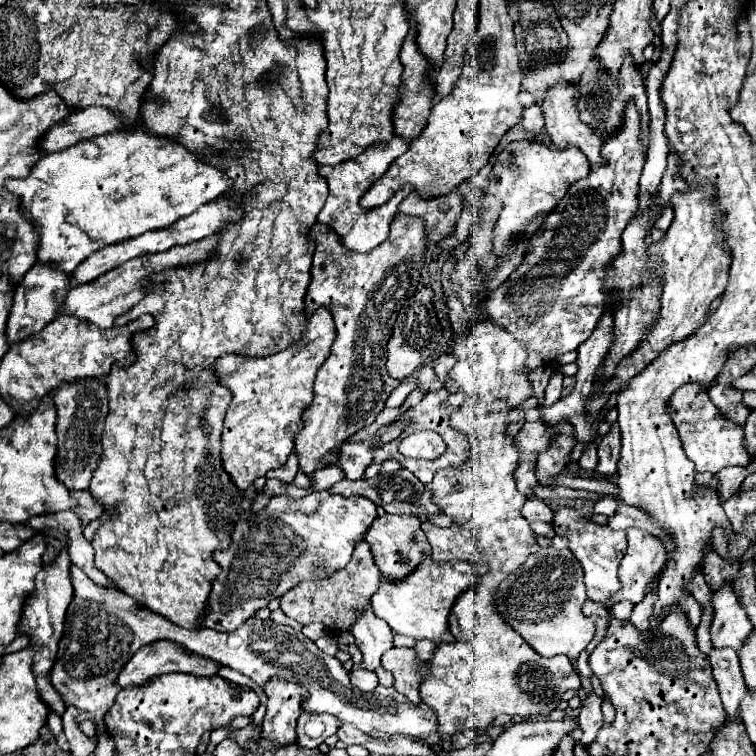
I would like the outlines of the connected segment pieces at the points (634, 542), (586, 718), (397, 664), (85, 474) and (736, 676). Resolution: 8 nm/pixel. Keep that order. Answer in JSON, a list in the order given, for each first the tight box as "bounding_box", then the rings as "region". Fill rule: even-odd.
[{"bounding_box":[613,528,667,602],"region":[[[639,528],[627,530],[627,554],[619,566],[619,578],[623,588],[615,592],[613,602],[631,600],[641,602],[649,590],[653,578],[667,562],[667,550],[663,542]]]},{"bounding_box":[577,692,603,744],"region":[[[591,692],[581,706],[581,712],[579,712],[577,720],[579,720],[579,726],[583,730],[583,738],[581,738],[583,744],[591,744],[593,738],[597,738],[599,728],[603,726],[601,704],[603,704],[603,698],[599,694]]]},{"bounding_box":[381,648,429,704],"region":[[[389,648],[383,654],[381,664],[395,676],[395,690],[407,696],[413,704],[419,704],[419,684],[423,682],[429,664],[421,662],[413,648]]]},{"bounding_box":[53,376,107,490],"region":[[[105,376],[103,380],[83,380],[83,384],[59,388],[59,392],[53,392],[53,402],[57,408],[55,476],[67,490],[87,490],[91,472],[99,462],[99,436],[103,432],[103,420],[107,416]]]},{"bounding_box":[709,648,747,716],"region":[[[713,648],[709,654],[713,676],[719,684],[719,694],[729,716],[739,712],[739,700],[747,692],[737,652],[731,648]]]}]

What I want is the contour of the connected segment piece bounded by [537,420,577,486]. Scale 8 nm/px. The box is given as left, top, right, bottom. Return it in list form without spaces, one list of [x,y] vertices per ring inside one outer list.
[[[561,420],[553,424],[557,430],[557,440],[551,440],[551,446],[547,452],[541,452],[537,458],[537,480],[543,486],[551,486],[553,478],[567,470],[567,464],[571,462],[571,452],[577,444],[575,430],[569,426],[569,422]]]

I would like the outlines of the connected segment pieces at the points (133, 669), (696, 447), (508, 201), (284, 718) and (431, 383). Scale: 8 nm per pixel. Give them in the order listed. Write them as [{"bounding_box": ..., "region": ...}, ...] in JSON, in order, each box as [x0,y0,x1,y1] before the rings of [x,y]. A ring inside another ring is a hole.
[{"bounding_box":[117,640,221,688],"region":[[[157,640],[151,644],[145,644],[143,648],[139,648],[139,652],[127,662],[127,666],[123,668],[123,672],[117,678],[117,684],[121,688],[125,686],[141,686],[147,684],[153,676],[159,674],[173,674],[173,672],[185,672],[185,674],[193,674],[193,676],[213,676],[221,670],[221,666],[215,660],[197,656],[197,654],[187,654],[179,644],[173,644],[171,640]]]},{"bounding_box":[669,384,751,472],"region":[[[701,384],[681,386],[669,402],[669,414],[675,418],[683,450],[695,462],[697,472],[719,472],[725,466],[737,466],[737,464],[747,466],[751,462],[751,456],[743,446],[743,428],[721,414],[721,410],[709,400],[705,386]],[[689,402],[691,402],[691,420],[685,420],[689,418],[689,414],[683,408],[689,406]]]},{"bounding_box":[487,142,591,292],"region":[[[539,142],[519,144],[519,152],[509,152],[509,148],[507,148],[497,156],[497,162],[493,164],[493,170],[489,174],[487,194],[501,198],[501,204],[503,204],[503,210],[495,224],[497,236],[493,240],[493,248],[497,252],[505,252],[507,256],[503,256],[501,266],[495,272],[491,272],[491,282],[487,286],[487,292],[497,288],[499,284],[503,284],[503,280],[507,280],[507,276],[517,268],[517,264],[521,262],[521,258],[525,254],[529,240],[513,242],[513,240],[509,240],[509,236],[515,234],[517,230],[521,230],[523,226],[527,226],[541,212],[553,210],[557,206],[559,198],[565,196],[569,186],[573,182],[585,178],[589,172],[591,170],[589,170],[587,156],[575,146],[557,150],[557,148],[549,148],[545,144],[539,144]]]},{"bounding_box":[261,678,307,748],"region":[[[271,678],[267,684],[265,684],[265,694],[269,698],[267,702],[267,714],[263,718],[263,738],[261,738],[261,746],[263,748],[277,748],[277,746],[285,746],[285,744],[291,744],[297,740],[297,732],[295,732],[295,726],[297,726],[297,718],[303,714],[303,702],[307,698],[307,688],[301,686],[301,684],[295,684],[295,682],[287,682],[287,680],[281,680],[281,678]]]},{"bounding_box":[417,362,443,394],"region":[[[433,362],[425,364],[425,366],[419,370],[419,374],[417,374],[417,388],[419,388],[421,392],[425,392],[425,394],[443,388],[443,382],[441,382],[441,380],[435,376],[435,372],[433,372]]]}]

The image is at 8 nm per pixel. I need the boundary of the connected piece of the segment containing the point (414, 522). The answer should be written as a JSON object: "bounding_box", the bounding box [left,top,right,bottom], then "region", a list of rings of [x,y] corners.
{"bounding_box":[365,514,431,582],"region":[[[397,514],[379,516],[373,520],[371,528],[367,530],[365,540],[371,544],[375,564],[381,570],[381,578],[385,578],[385,580],[399,582],[399,580],[407,578],[425,558],[431,556],[429,544],[421,530],[421,522],[415,516],[397,516]]]}

